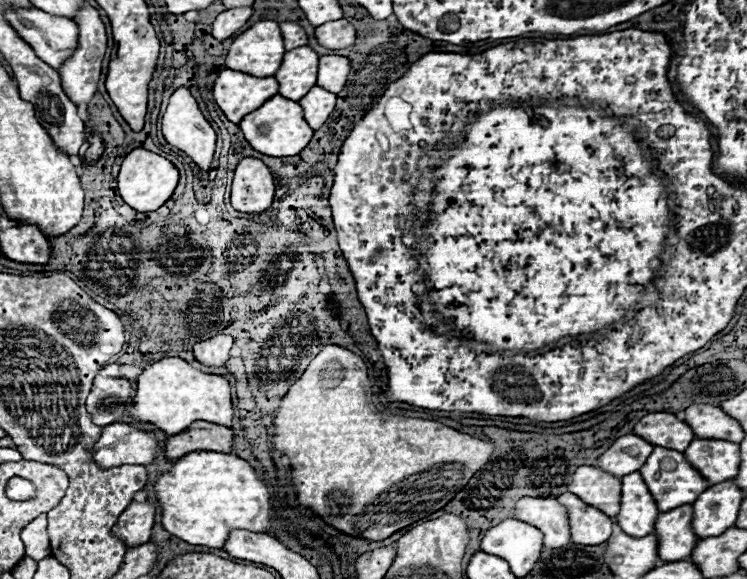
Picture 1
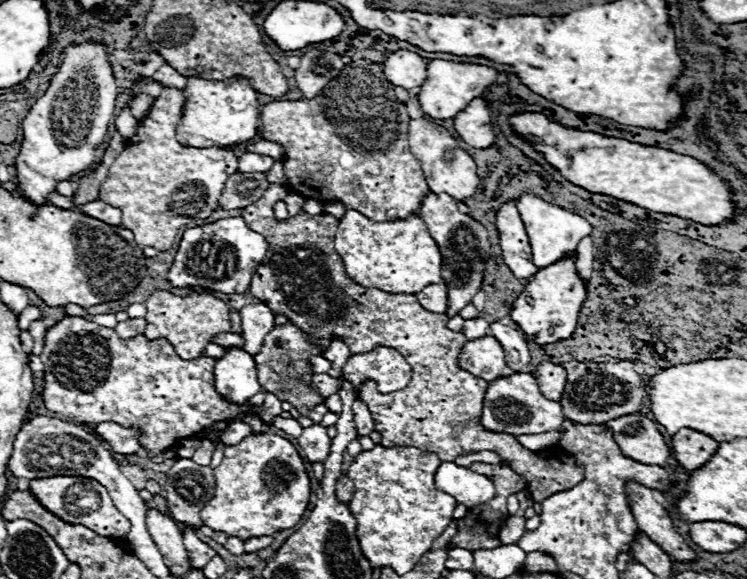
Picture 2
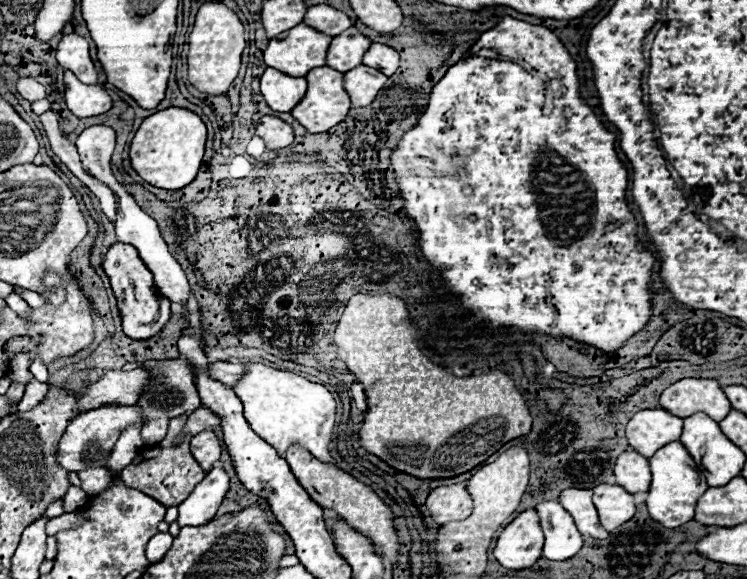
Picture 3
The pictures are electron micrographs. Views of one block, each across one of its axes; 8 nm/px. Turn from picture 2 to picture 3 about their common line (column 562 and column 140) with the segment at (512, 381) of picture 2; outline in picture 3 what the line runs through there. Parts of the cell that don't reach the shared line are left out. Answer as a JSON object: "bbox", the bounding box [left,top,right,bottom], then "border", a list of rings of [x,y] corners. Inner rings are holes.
{"bbox":[56,406,144,472],"border":[[[102,406],[98,410],[90,410],[90,412],[76,416],[68,424],[68,428],[58,444],[58,452],[56,452],[58,464],[68,472],[80,472],[80,470],[86,470],[92,466],[104,466],[106,456],[112,452],[122,428],[126,428],[134,422],[144,422],[142,414],[138,412],[138,406]]]}

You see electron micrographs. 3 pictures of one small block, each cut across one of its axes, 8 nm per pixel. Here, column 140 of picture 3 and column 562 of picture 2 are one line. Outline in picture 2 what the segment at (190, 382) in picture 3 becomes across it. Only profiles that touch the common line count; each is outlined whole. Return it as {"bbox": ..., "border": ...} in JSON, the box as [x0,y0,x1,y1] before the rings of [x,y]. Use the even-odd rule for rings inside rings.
{"bbox":[562,360,646,424],"border":[[[570,360],[562,364],[566,368],[566,386],[562,394],[562,412],[566,420],[578,424],[600,424],[618,416],[636,414],[646,398],[644,378],[632,370],[630,360],[618,362],[578,362]]]}

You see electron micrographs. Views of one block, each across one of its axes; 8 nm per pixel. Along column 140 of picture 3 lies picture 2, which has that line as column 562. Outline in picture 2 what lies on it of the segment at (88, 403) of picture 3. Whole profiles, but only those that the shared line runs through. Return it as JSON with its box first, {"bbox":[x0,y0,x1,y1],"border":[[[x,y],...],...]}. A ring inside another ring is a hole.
{"bbox":[534,362,566,400],"border":[[[540,362],[536,366],[534,378],[538,380],[538,388],[540,388],[542,396],[546,396],[550,400],[562,398],[564,384],[566,384],[566,370],[562,366],[552,364],[552,362]]]}

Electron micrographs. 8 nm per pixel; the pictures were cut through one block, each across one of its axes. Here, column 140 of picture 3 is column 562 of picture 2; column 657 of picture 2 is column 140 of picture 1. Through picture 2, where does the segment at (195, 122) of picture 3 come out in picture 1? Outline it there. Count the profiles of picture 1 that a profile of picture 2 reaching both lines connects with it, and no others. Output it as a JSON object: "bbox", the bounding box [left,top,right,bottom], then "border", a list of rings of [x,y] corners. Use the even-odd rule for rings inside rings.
{"bbox":[118,148,178,212],"border":[[[136,148],[122,160],[122,168],[118,174],[118,190],[120,190],[120,196],[124,198],[124,202],[138,212],[158,210],[164,202],[168,202],[168,198],[172,196],[176,186],[178,186],[178,168],[170,160],[150,152],[146,148]]]}

